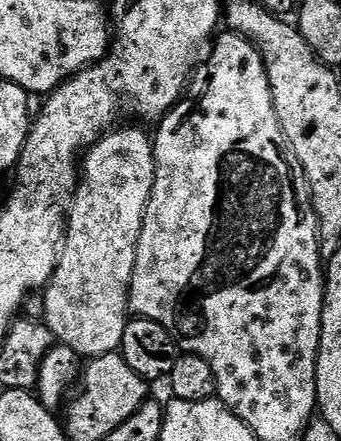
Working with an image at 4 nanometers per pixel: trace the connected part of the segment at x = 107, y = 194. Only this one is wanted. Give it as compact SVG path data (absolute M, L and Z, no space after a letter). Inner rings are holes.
M127 126L124 130L119 129L115 128L104 134L94 146L82 155L79 184L75 187L75 199L71 201L71 209L67 211L67 232L63 240L63 248L59 252L59 263L50 282L47 283L41 294L41 297L43 297L41 298L41 304L45 308L45 321L48 328L55 333L56 339L62 345L73 348L76 355L84 356L83 354L87 354L88 359L97 358L101 354L114 354L122 347L125 328L129 321L131 277L137 260L137 240L141 240L141 228L147 215L147 205L151 199L153 180L155 179L155 148L152 135L146 134L143 130L138 130L135 126Z

